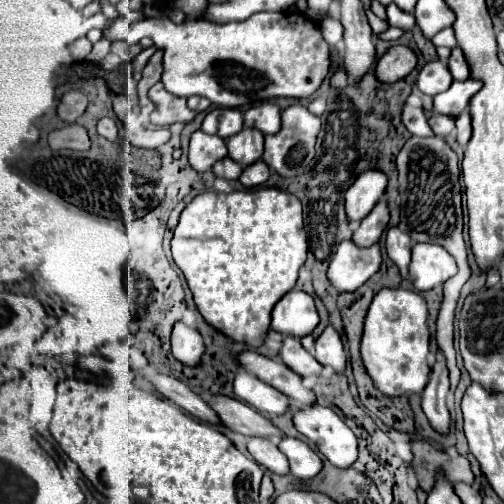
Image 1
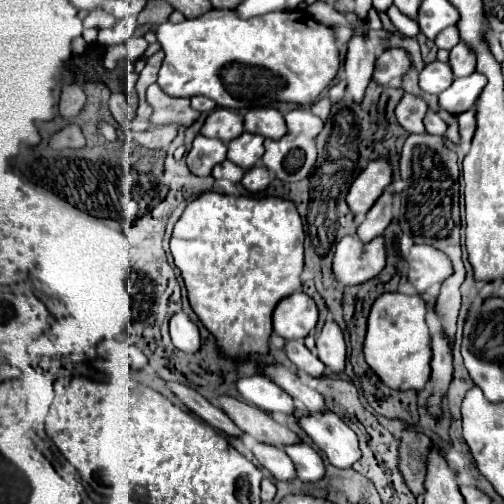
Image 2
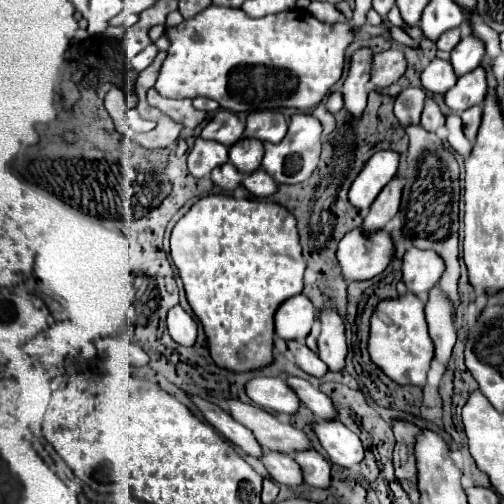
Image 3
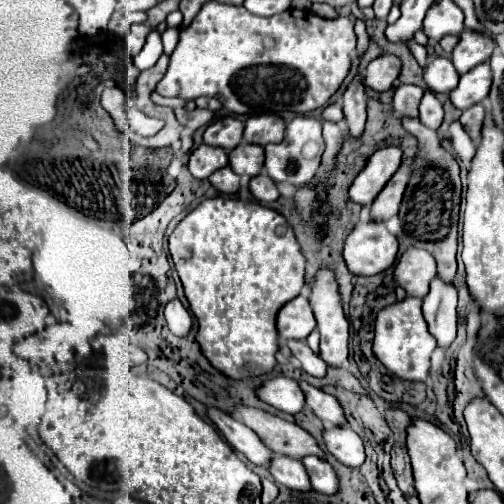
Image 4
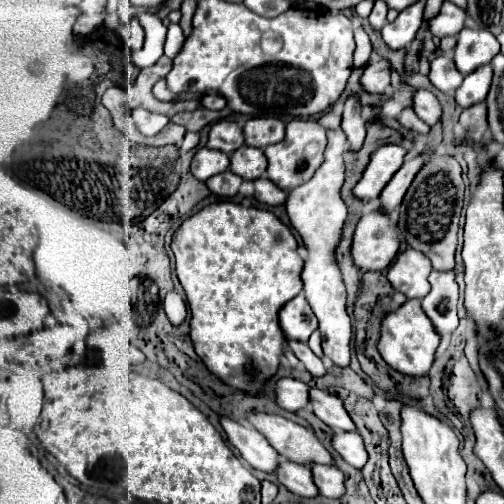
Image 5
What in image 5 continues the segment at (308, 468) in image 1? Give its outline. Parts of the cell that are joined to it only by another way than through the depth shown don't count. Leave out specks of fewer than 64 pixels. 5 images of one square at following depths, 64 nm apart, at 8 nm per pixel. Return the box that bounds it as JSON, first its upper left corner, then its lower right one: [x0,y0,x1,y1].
[312,464,346,498]

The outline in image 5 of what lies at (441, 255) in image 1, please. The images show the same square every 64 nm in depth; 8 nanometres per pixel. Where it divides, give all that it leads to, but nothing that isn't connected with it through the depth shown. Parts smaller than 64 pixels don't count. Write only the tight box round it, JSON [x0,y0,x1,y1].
[388,248,432,298]

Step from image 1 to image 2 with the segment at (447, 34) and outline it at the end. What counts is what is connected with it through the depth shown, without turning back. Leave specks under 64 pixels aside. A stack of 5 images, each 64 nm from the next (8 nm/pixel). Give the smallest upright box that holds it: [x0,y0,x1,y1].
[436,26,460,50]

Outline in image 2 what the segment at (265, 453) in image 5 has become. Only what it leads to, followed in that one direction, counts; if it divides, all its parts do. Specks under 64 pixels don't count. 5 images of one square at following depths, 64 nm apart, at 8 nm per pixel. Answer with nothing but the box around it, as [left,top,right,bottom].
[168,382,244,440]

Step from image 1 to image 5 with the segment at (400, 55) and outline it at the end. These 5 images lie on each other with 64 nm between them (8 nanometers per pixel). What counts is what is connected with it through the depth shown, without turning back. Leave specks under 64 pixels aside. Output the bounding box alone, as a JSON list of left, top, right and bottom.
[360,58,390,94]

